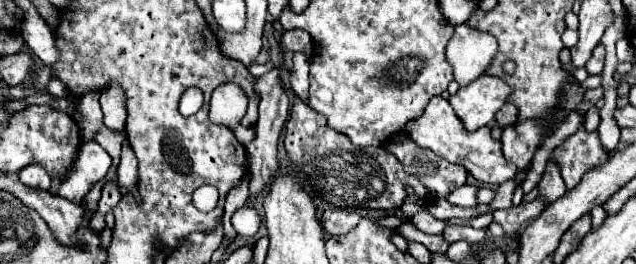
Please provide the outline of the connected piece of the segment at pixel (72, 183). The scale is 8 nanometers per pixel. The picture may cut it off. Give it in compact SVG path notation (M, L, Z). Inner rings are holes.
M96 142L80 144L74 168L70 168L64 182L60 184L58 196L68 198L74 204L82 204L90 188L106 176L110 164L112 164L112 158L100 144Z

